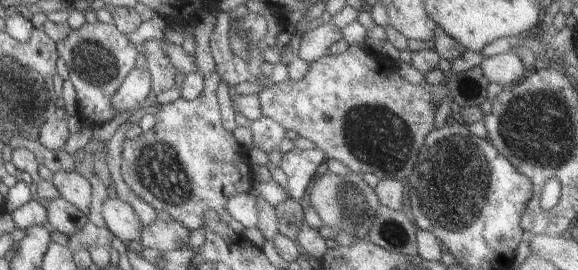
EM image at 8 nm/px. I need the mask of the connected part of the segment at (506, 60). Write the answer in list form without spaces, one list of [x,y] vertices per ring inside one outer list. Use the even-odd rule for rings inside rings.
[[[507,52],[485,58],[480,62],[481,70],[487,80],[495,84],[514,84],[523,78],[525,65],[521,57],[514,53]]]

